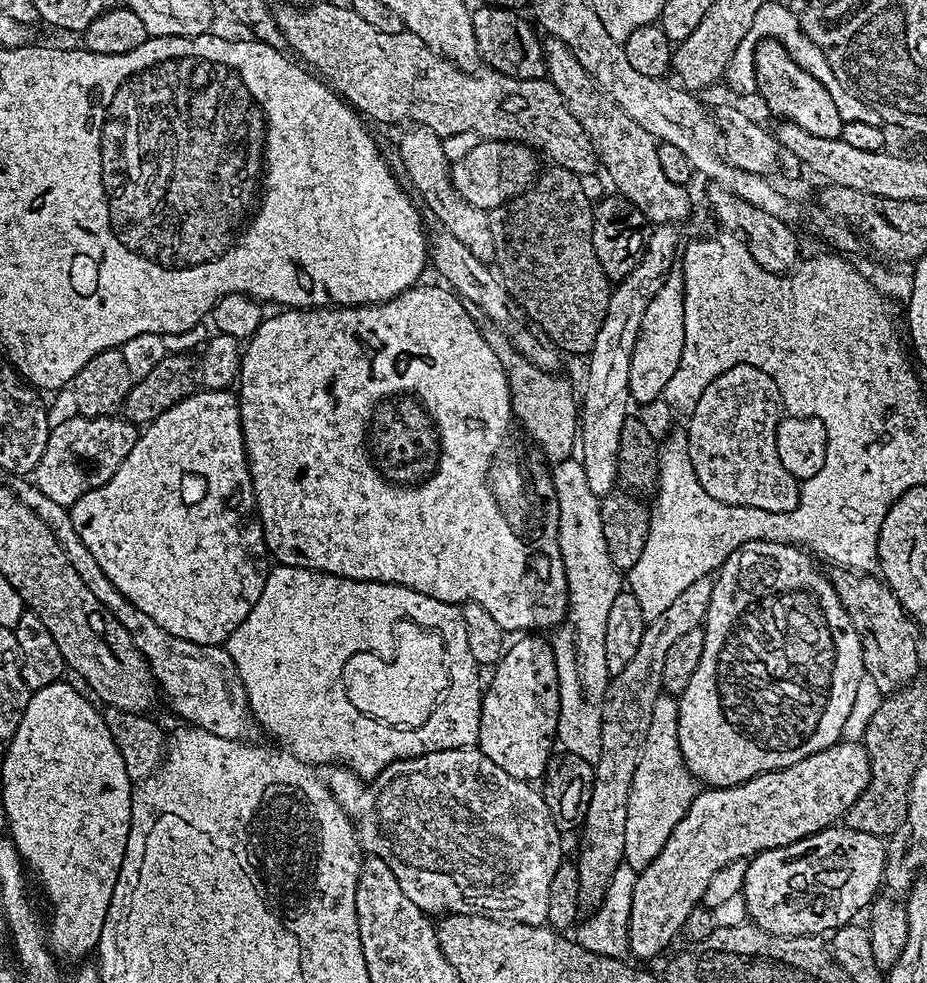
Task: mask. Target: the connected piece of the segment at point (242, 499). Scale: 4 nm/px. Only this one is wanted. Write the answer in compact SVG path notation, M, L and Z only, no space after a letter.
M196 390L182 402L170 406L166 414L159 416L153 424L147 425L137 435L134 450L126 454L126 462L118 466L114 478L90 490L90 494L82 494L78 502L70 505L70 511L74 530L78 530L78 538L86 542L86 550L90 550L90 554L94 554L94 562L102 566L102 574L106 574L106 578L110 578L110 582L114 582L116 589L130 602L134 602L134 606L138 606L142 614L154 618L154 622L158 622L162 630L178 638L186 638L195 644L223 645L228 635L244 621L246 614L254 610L254 602L258 602L262 594L264 577L269 571L270 564L266 559L264 531L260 525L260 517L256 514L256 499L252 493L252 470L248 456L244 453L244 435L240 425L240 401L235 391Z

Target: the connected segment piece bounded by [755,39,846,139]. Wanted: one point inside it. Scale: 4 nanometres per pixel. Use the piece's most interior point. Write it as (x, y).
(792, 93)

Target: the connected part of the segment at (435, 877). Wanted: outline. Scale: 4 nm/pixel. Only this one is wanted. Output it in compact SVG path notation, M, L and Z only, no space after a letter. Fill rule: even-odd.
M479 747L455 748L454 750L438 750L437 752L425 752L422 756L415 756L409 760L395 760L386 770L370 780L368 789L364 792L365 781L349 768L332 766L327 769L326 783L332 791L332 796L338 802L340 809L348 815L353 828L358 830L358 843L368 856L377 856L394 870L394 878L398 878L398 886L402 886L402 894L414 902L426 914L440 912L439 914L474 914L475 916L493 916L495 920L509 920L515 924L544 924L547 921L546 906L550 894L550 878L558 870L562 863L560 856L561 829L557 828L550 818L548 807L544 801L541 789L533 786L527 780L510 778L502 766L494 766L490 758L480 751Z

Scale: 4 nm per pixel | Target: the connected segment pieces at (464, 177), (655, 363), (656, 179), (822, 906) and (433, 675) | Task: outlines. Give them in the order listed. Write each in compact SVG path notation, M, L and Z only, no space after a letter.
M481 138L478 146L462 158L451 161L452 182L454 190L470 202L470 206L491 210L502 206L507 200L512 200L522 194L536 180L537 153L527 144L519 144L516 140L486 140Z
M679 267L670 270L662 290L654 294L654 302L646 306L646 315L638 330L638 342L634 342L634 354L630 358L630 394L635 403L652 404L659 401L666 390L666 382L674 378L678 362L682 362L686 326L684 325L684 274Z
M548 38L543 41L543 45L544 61L548 63L546 79L558 89L570 114L578 118L582 128L592 138L602 168L608 171L608 176L616 187L613 189L634 202L634 206L638 206L638 210L642 210L644 217L653 225L679 225L680 220L687 218L692 200L688 197L689 189L685 185L670 182L670 178L662 174L656 149L658 141L646 134L646 130L642 130L642 126L638 126L638 122L634 122L634 118L630 118L630 114L626 114L622 106L615 104L602 91L596 79L582 66L582 62L574 58L566 42Z
M833 826L790 846L759 852L748 860L742 891L749 921L775 936L828 934L853 923L881 891L885 847L879 836Z
M415 619L399 620L396 646L390 659L381 663L384 664L381 668L376 668L376 664L377 657L362 652L344 664L340 682L354 710L394 728L422 726L448 687L448 662L444 659L444 644L438 633Z

